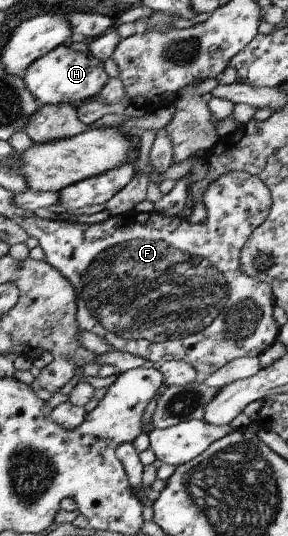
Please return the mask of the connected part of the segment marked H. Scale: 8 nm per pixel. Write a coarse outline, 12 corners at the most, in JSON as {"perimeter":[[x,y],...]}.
{"perimeter":[[60,44],[21,73],[44,105],[81,102],[108,81],[103,63]]}

